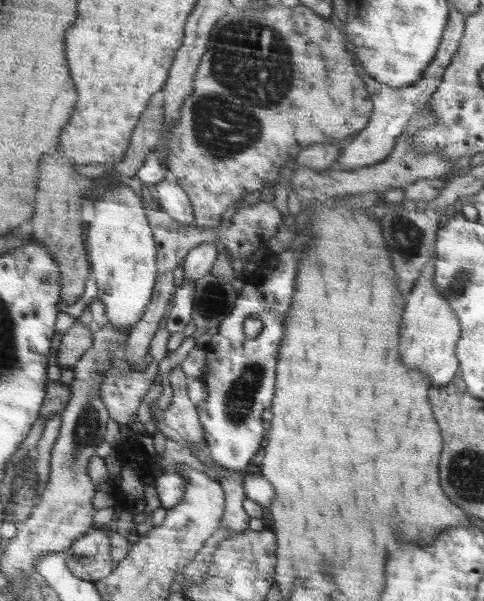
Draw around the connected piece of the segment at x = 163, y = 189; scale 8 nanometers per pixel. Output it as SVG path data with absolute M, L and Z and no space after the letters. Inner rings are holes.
M164 178L161 182L152 186L157 190L157 202L179 226L191 226L195 219L193 203L188 193L169 178Z

